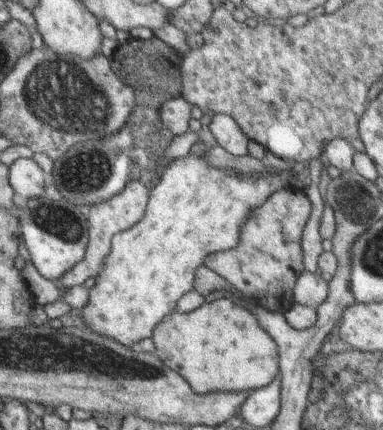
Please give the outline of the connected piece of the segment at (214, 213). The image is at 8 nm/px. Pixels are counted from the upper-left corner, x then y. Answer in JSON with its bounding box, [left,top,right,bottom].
[81,154,295,348]

